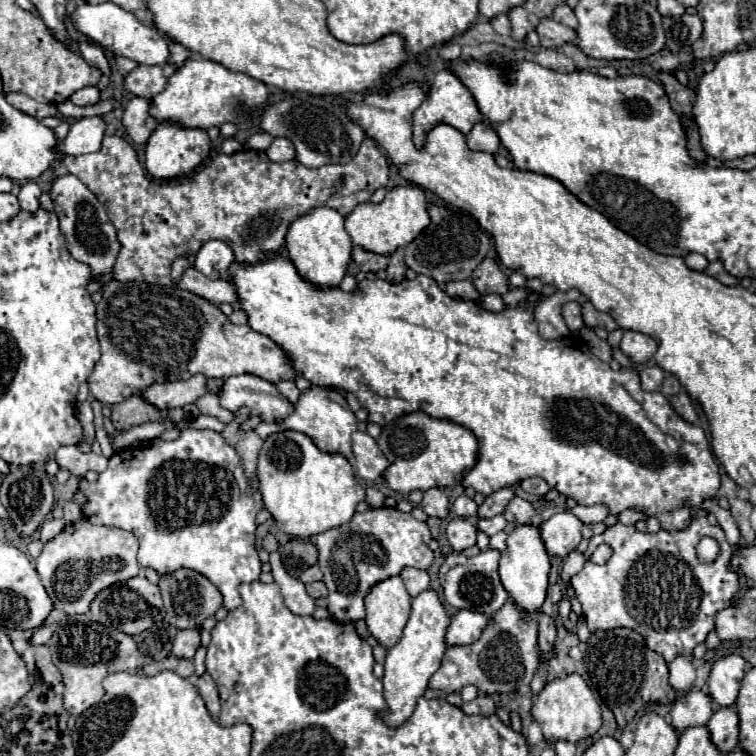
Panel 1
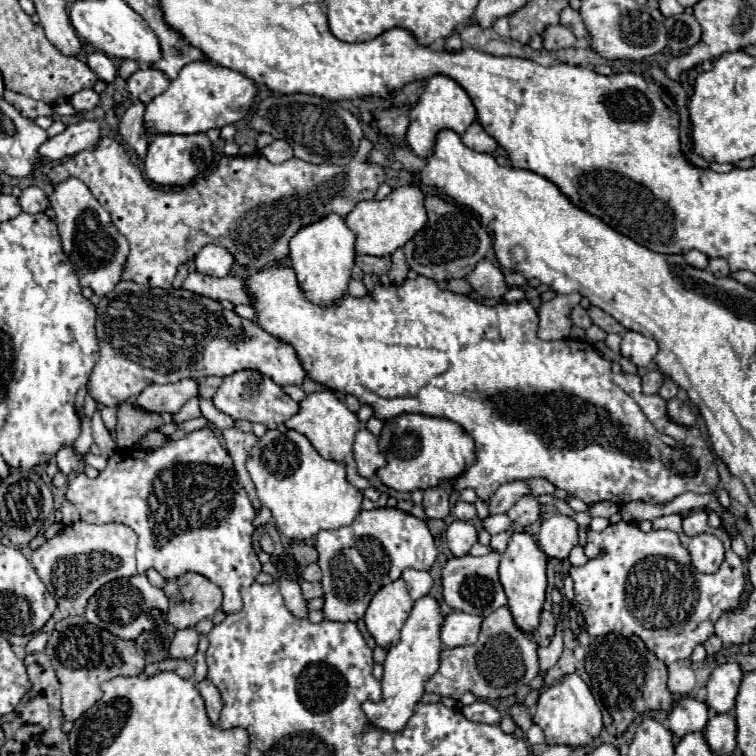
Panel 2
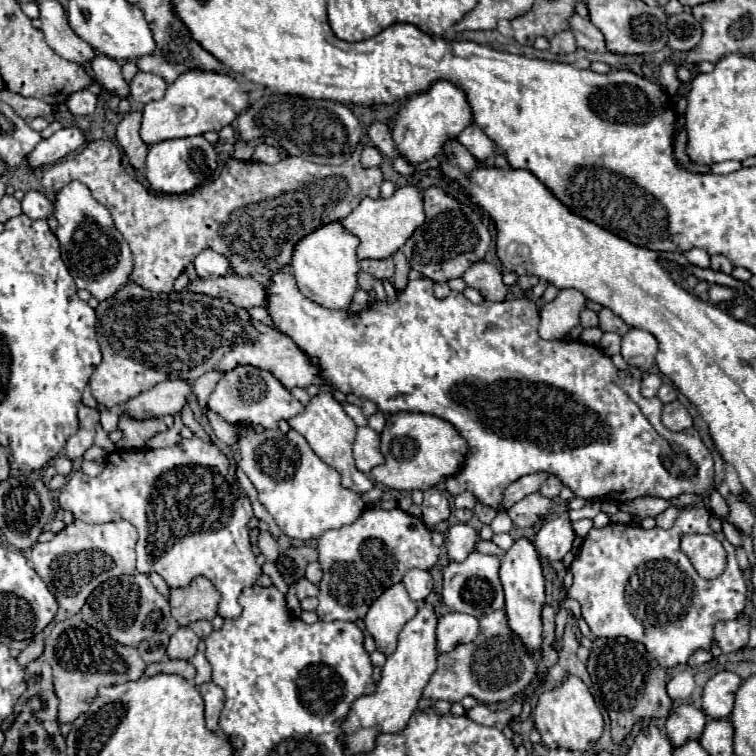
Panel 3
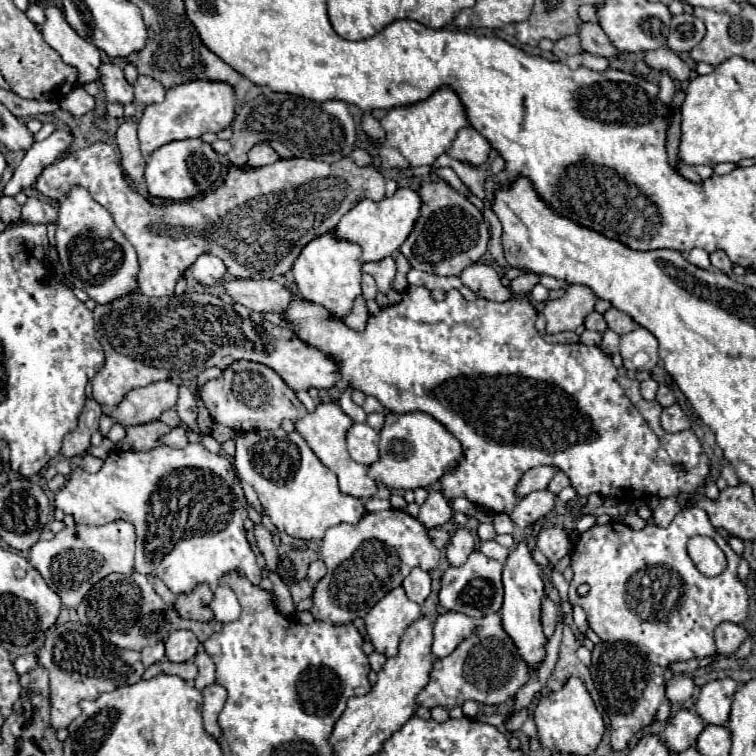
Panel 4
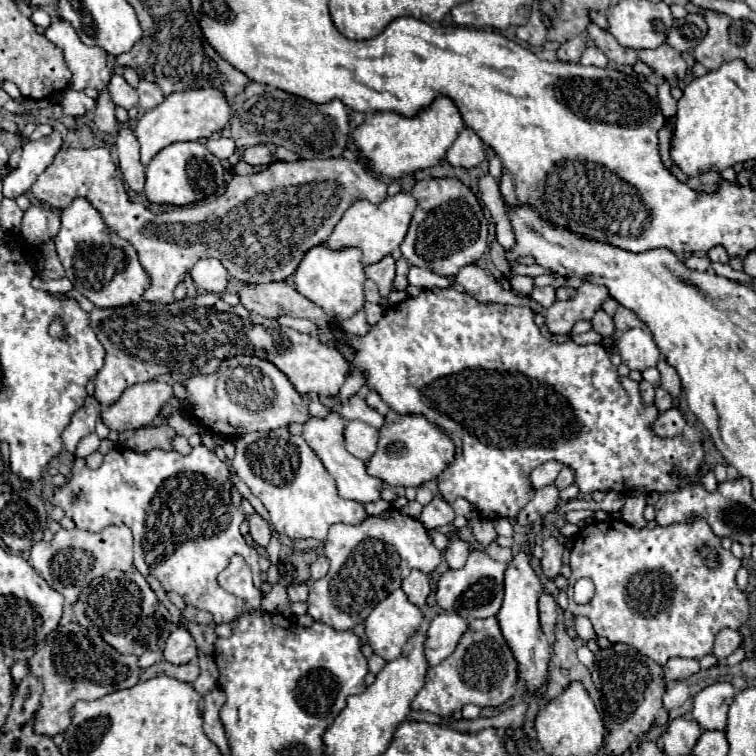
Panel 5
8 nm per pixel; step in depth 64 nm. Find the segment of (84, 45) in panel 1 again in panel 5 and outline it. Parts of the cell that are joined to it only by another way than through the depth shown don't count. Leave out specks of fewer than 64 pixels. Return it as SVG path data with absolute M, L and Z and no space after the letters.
M120 74L112 76L112 80L108 84L108 90L110 90L110 96L116 102L116 106L122 106L122 108L130 110L130 108L134 108L138 104L136 90Z

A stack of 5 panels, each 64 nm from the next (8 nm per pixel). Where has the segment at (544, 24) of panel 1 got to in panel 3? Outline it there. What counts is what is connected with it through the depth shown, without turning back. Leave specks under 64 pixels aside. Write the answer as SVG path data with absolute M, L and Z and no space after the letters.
M560 32L550 40L550 52L554 52L554 54L570 54L576 48L578 46L576 46L572 32Z

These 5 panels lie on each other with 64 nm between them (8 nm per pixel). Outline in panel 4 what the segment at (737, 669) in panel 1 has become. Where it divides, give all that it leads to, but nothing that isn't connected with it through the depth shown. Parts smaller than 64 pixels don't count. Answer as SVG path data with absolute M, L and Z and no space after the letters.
M730 678L714 680L702 686L700 696L696 700L696 714L702 718L704 724L724 726L730 716L732 696L736 692L736 682Z

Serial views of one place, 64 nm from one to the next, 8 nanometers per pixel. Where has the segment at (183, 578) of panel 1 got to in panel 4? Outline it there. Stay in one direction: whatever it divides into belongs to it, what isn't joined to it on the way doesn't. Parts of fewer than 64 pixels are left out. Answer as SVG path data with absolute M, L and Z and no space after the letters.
M200 584L192 594L188 594L188 596L180 594L174 608L180 612L182 618L198 620L198 622L210 622L210 620L214 620L212 610L208 608L210 600L212 600L210 588L206 584Z

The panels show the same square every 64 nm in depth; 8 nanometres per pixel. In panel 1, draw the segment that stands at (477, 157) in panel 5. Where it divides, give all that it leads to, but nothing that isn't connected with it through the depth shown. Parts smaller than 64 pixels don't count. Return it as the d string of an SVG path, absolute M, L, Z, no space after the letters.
M478 122L478 124L474 124L472 130L466 134L466 144L468 144L468 148L472 148L472 150L496 154L496 150L500 148L500 138L496 136L496 132L494 132L486 122Z

